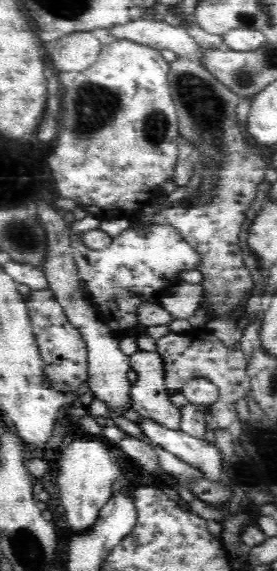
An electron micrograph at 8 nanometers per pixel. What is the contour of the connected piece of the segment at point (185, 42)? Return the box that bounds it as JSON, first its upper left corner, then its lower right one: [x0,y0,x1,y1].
[110,17,203,62]

